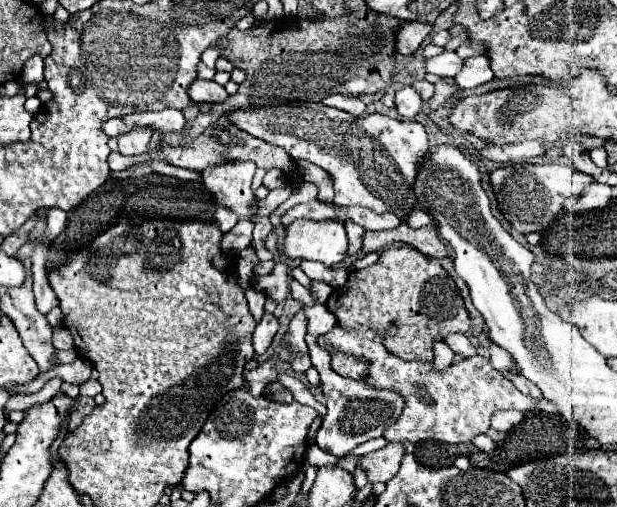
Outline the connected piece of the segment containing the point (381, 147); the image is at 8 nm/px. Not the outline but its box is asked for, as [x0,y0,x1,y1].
[224,103,428,221]

